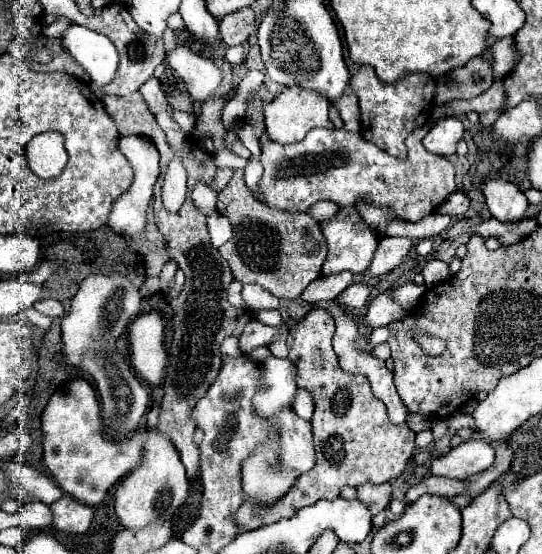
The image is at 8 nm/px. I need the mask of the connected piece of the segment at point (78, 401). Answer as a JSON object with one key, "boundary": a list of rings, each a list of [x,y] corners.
{"boundary":[[[76,378],[64,382],[52,394],[40,416],[44,466],[64,492],[88,506],[98,504],[120,478],[140,465],[142,444],[146,438],[146,430],[138,430],[134,437],[114,442],[102,430],[100,412],[94,386],[90,386],[84,378]]]}

